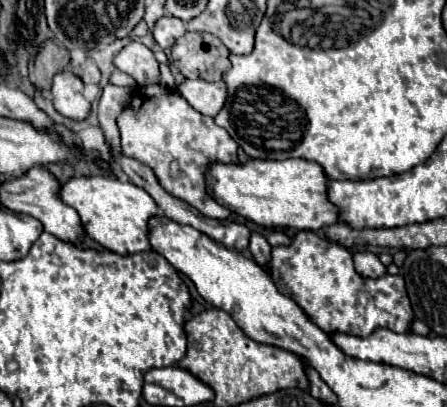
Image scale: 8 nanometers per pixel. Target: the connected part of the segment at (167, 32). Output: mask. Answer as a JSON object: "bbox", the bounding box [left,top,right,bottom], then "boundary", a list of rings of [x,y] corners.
{"bbox":[153,17,187,49],"boundary":[[[161,17],[153,29],[153,37],[161,49],[171,49],[175,41],[185,33],[187,33],[185,23],[177,17]]]}

